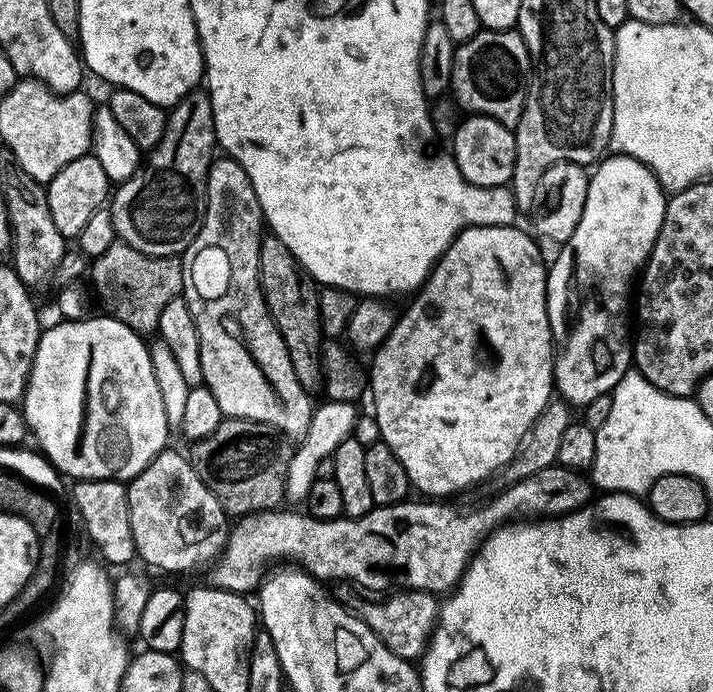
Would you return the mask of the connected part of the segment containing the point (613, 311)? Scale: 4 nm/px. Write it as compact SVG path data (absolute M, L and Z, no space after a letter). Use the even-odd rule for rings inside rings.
M608 154L595 165L595 168L588 177L588 193L586 194L586 206L582 210L582 218L578 222L578 226L574 226L574 234L570 234L567 242L557 251L560 253L557 254L556 261L553 264L551 261L548 268L548 317L550 318L552 339L554 341L554 388L572 406L583 406L594 402L594 398L609 395L617 382L630 371L630 365L634 360L634 348L630 343L630 328L628 332L628 312L630 316L628 299L631 296L633 299L634 281L641 275L644 265L648 262L648 255L652 252L654 242L662 230L662 222L669 201L664 187L658 182L658 178L652 172L652 169L647 168L646 165L634 158L619 154Z

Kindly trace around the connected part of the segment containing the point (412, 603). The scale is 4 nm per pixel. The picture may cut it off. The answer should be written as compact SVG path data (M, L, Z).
M344 586L338 592L341 604L355 612L360 619L378 634L378 638L387 648L394 650L398 658L409 662L416 662L423 657L428 648L428 641L432 638L432 631L436 629L436 621L440 614L440 604L437 597L430 592L409 592L407 590L393 590L381 594L361 588L359 586Z

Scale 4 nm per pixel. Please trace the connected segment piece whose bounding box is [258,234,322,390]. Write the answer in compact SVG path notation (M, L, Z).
M265 235L260 241L260 288L264 291L264 301L270 314L286 342L294 374L305 390L319 389L322 384L320 375L320 354L322 351L322 333L320 331L320 297L317 285L307 275L300 263L290 254L286 242L277 236Z

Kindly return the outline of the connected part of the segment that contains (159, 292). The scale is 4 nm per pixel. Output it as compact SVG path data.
M123 242L112 244L106 254L91 261L91 276L91 287L96 296L100 295L103 311L141 334L155 333L160 326L162 310L184 291L184 266L177 257L142 254L142 250L134 250L134 246Z

